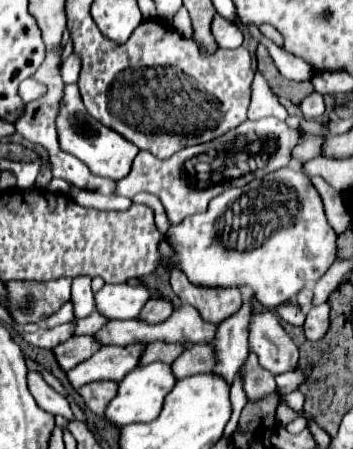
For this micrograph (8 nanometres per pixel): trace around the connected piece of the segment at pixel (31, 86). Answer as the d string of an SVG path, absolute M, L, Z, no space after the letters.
M34 78L24 80L24 82L20 84L20 96L22 96L22 100L24 100L24 102L38 100L38 98L42 98L44 94L46 94L46 86L44 86L42 82L34 80Z

